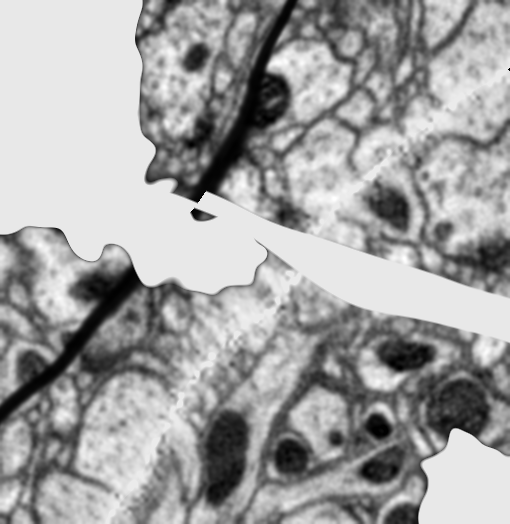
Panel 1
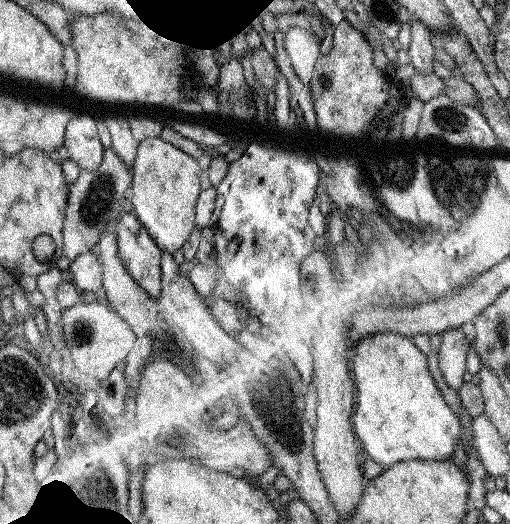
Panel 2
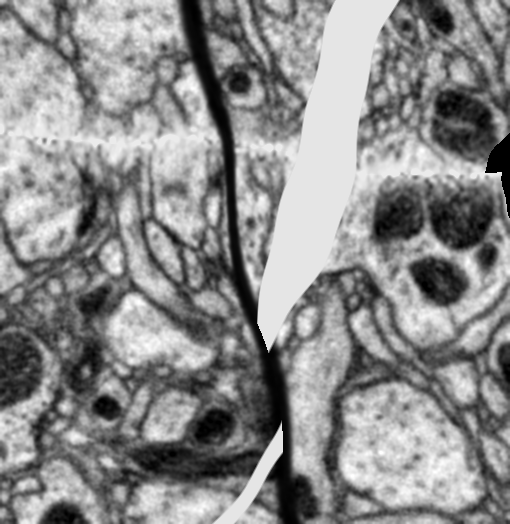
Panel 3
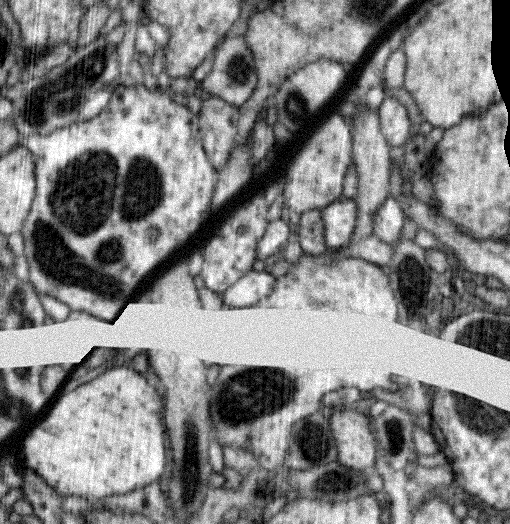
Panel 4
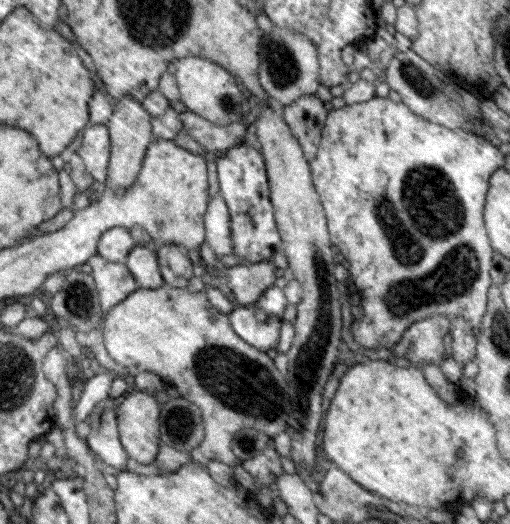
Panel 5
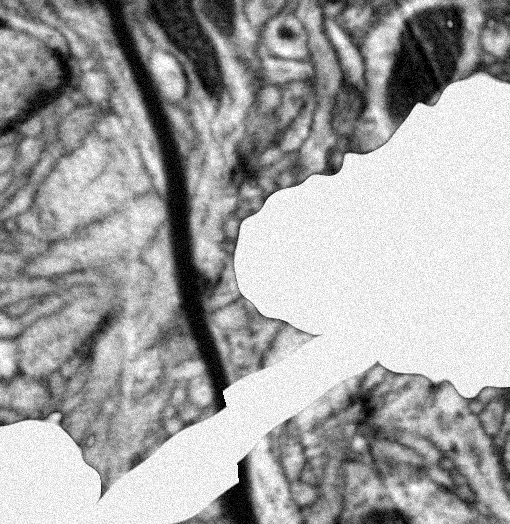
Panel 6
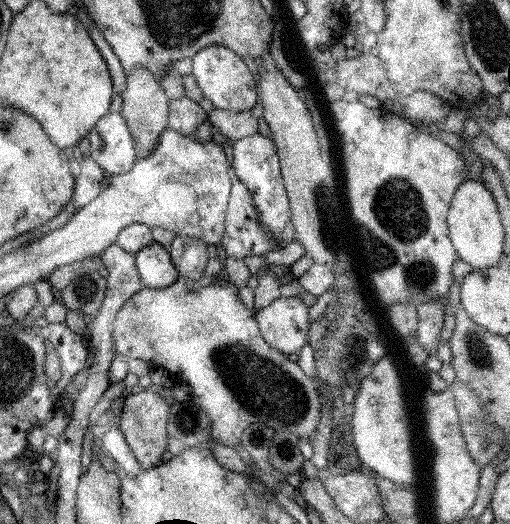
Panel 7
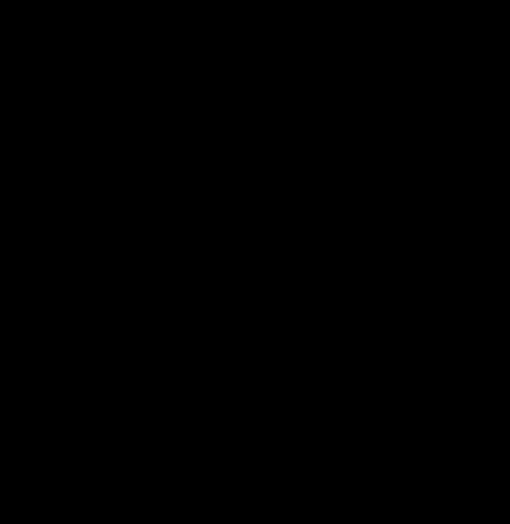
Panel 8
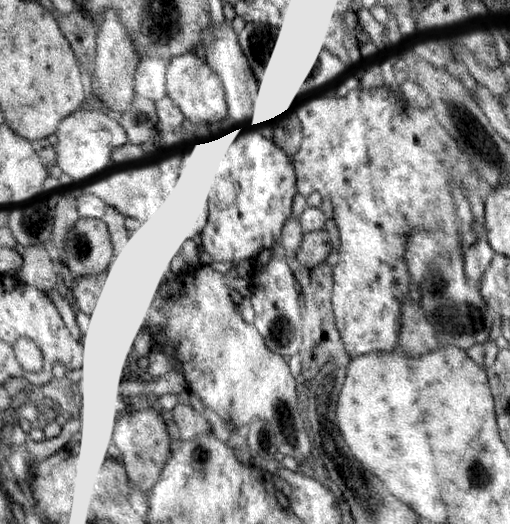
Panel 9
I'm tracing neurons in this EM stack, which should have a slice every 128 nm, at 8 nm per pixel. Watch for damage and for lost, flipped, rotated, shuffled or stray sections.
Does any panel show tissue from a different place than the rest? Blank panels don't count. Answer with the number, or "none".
6

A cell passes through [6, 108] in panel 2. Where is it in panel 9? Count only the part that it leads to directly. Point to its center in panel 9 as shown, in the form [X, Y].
[26, 63]

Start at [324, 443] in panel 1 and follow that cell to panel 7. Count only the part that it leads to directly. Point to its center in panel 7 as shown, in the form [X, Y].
[144, 420]

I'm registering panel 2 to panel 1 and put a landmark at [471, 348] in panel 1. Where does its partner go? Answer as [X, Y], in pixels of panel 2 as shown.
[5, 327]

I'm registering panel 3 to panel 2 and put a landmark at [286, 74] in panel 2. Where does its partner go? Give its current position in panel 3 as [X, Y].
[266, 23]

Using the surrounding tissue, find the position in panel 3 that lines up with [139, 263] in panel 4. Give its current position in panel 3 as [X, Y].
[402, 277]

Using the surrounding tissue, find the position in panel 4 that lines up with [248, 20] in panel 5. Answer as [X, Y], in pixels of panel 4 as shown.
[275, 11]

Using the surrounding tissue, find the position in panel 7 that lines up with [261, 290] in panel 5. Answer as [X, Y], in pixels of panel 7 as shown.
[281, 286]

